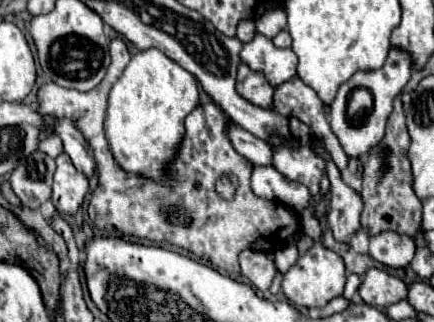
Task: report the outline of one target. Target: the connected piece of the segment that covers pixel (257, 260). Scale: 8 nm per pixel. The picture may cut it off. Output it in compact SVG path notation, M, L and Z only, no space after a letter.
M243 250L239 254L239 264L241 264L241 274L249 278L249 282L259 288L259 290L269 290L273 276L275 276L275 264L257 250Z

